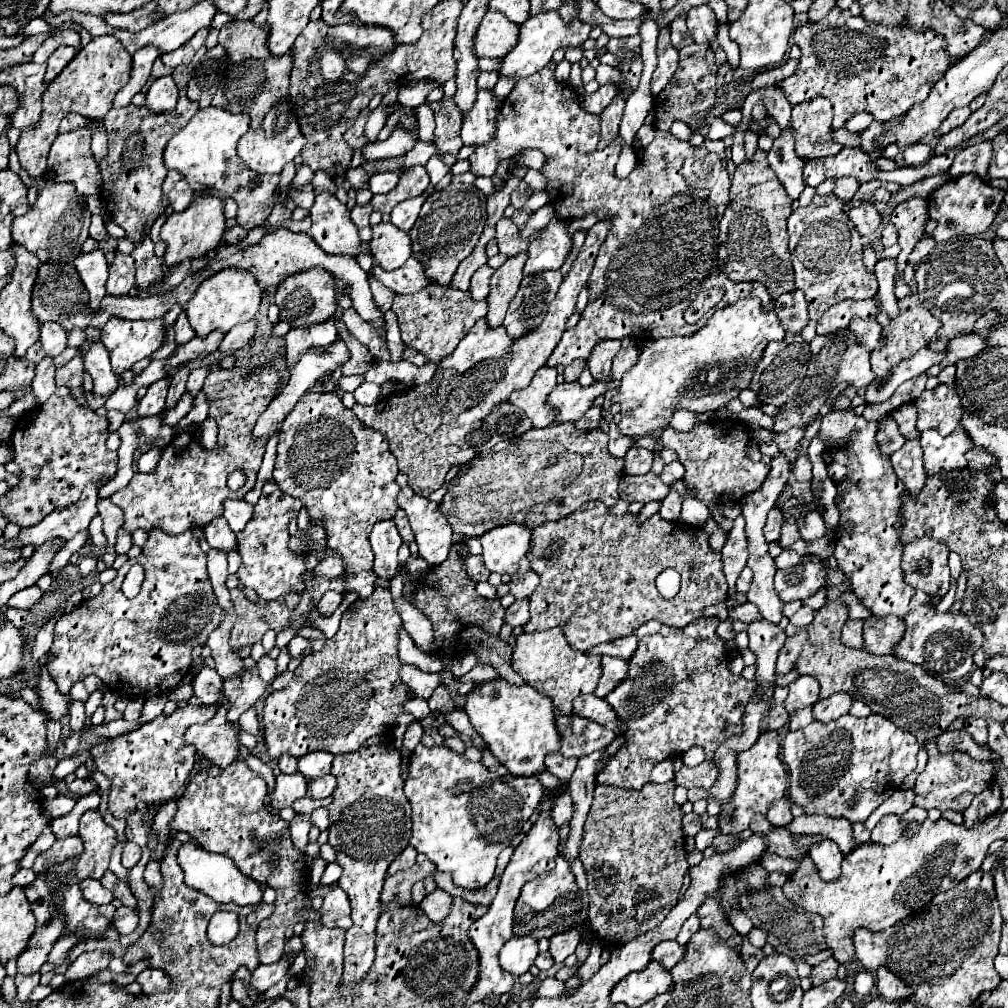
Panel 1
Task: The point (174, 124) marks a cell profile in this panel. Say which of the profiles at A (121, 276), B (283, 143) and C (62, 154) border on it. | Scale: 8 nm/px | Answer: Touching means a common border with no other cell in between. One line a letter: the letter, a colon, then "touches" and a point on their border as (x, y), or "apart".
A: touches (135, 268)
B: apart
C: touches (99, 170)

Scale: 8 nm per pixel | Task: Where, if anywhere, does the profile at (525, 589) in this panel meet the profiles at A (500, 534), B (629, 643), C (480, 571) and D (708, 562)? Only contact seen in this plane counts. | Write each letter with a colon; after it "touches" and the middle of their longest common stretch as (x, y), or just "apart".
A: touches (518, 566)
B: apart
C: apart
D: touches (536, 573)

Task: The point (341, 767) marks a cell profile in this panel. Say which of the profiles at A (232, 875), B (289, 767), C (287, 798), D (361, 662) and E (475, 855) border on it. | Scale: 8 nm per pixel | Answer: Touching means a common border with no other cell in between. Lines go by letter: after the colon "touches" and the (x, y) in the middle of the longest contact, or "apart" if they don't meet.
A: apart
B: apart
C: apart
D: touches (352, 750)
E: touches (410, 809)

